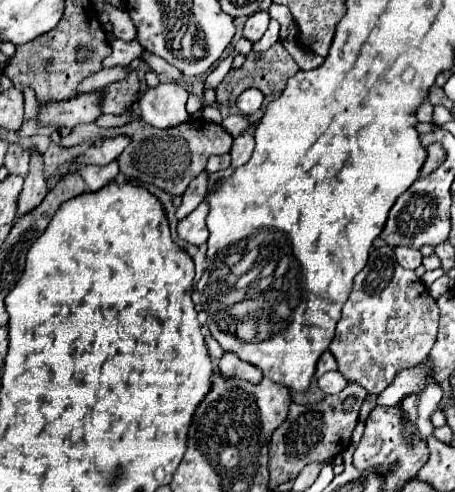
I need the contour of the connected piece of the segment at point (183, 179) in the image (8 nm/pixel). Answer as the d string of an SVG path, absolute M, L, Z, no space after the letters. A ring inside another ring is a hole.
M189 119L187 123L181 123L181 125L169 127L169 129L157 129L143 121L133 121L133 123L129 123L125 127L117 127L117 129L101 129L95 123L77 125L71 131L71 135L61 137L61 143L65 147L71 147L71 145L85 143L85 141L97 143L97 141L111 139L117 135L127 135L131 139L131 143L125 147L125 151L117 157L119 173L133 185L149 183L169 195L183 195L183 191L187 189L191 179L195 179L205 169L207 159L211 155L229 153L231 145L233 145L233 137L221 125L201 121L201 119Z

